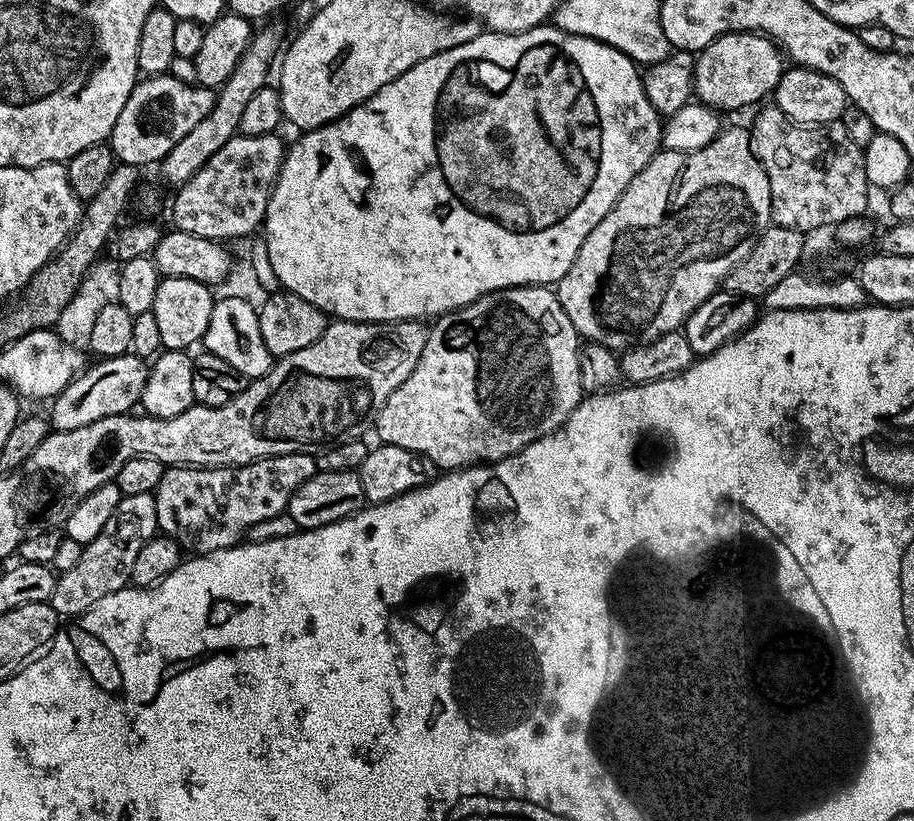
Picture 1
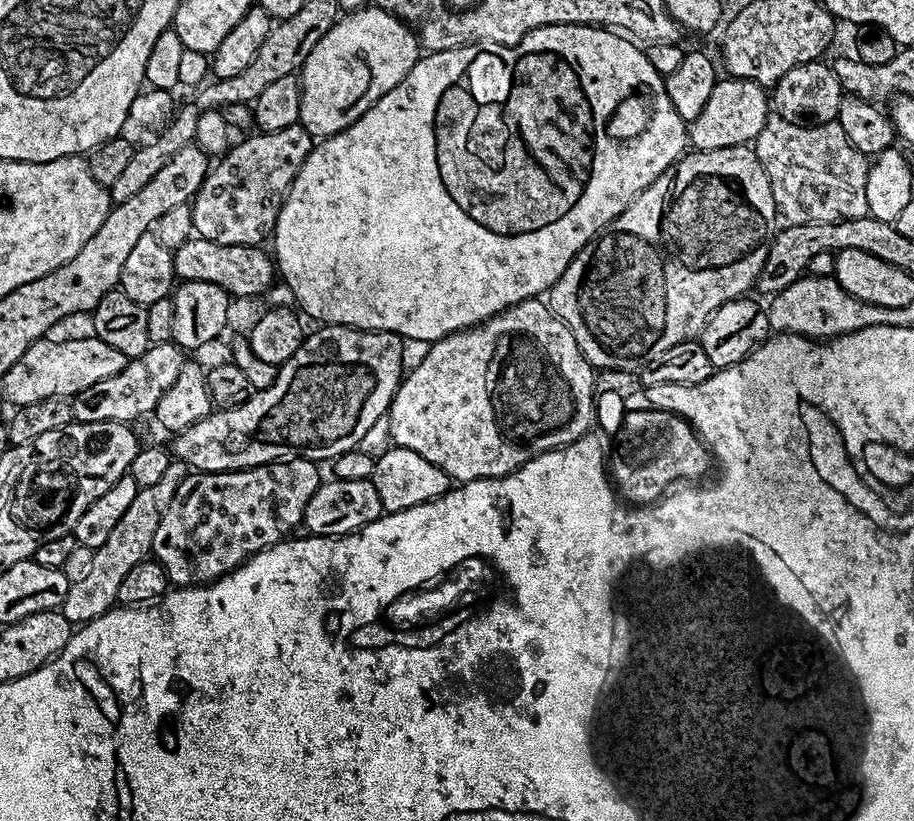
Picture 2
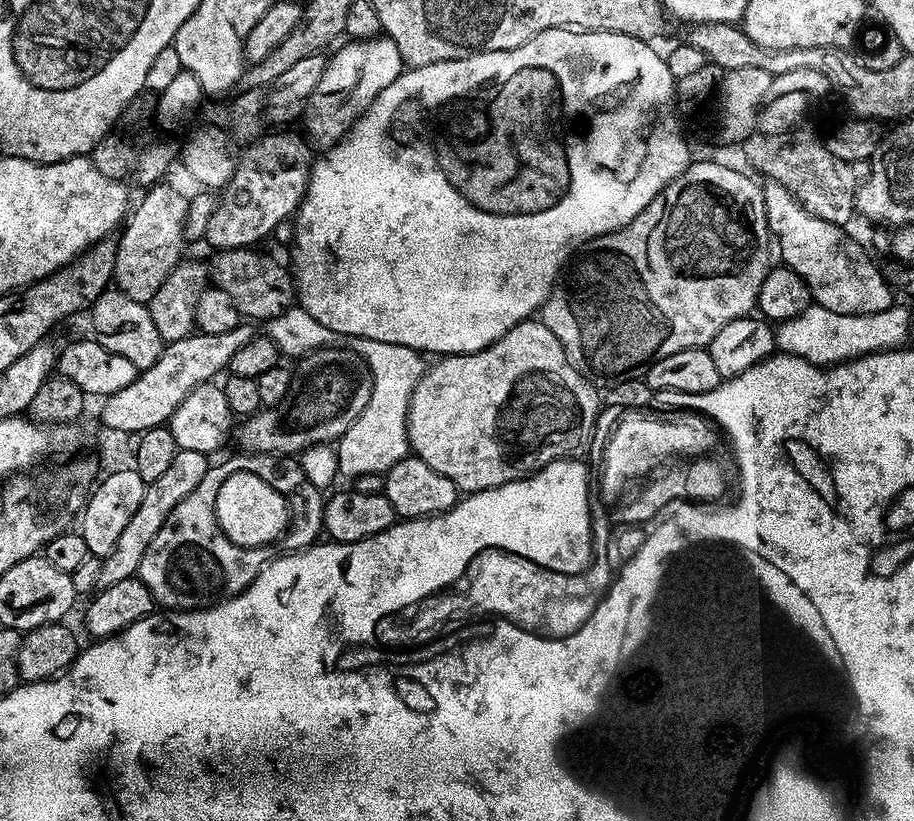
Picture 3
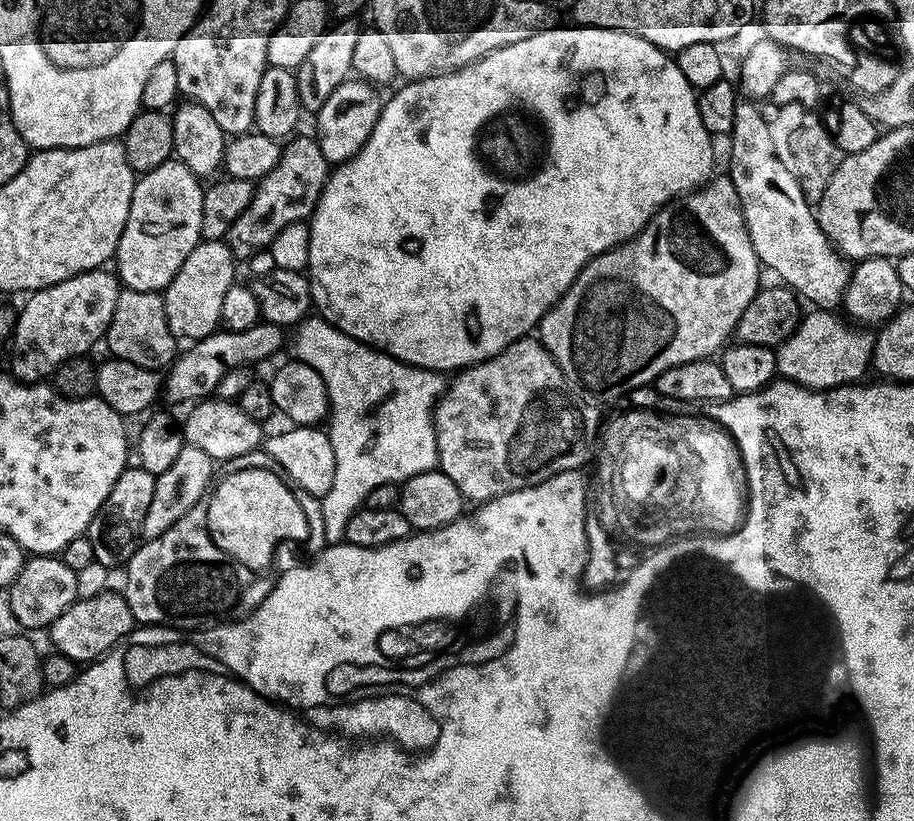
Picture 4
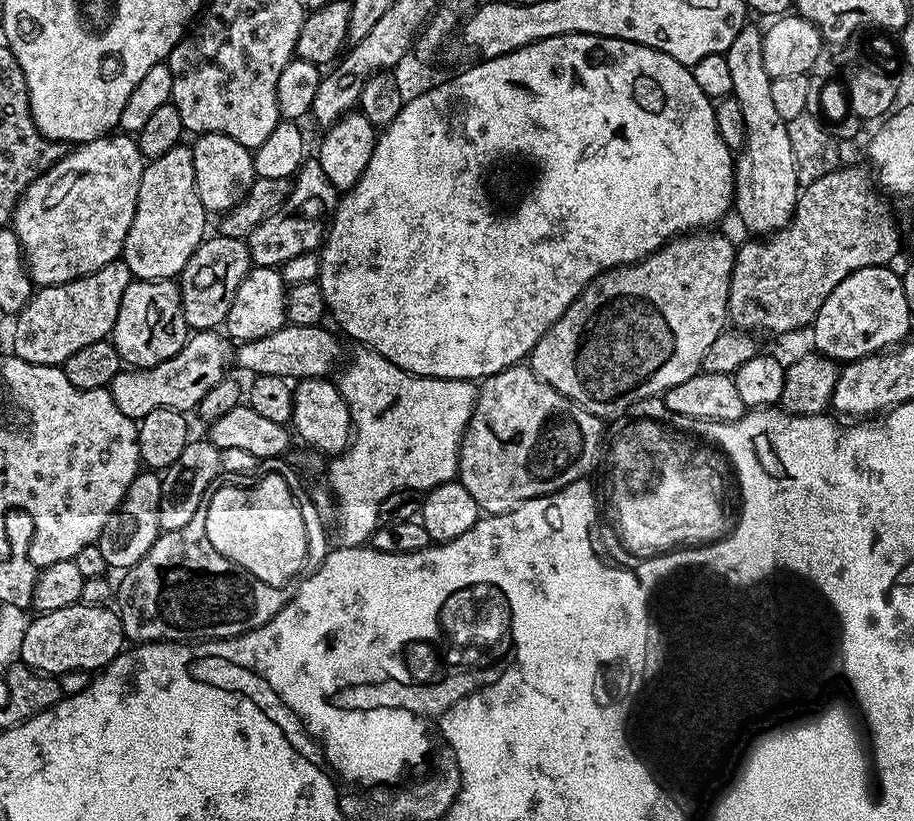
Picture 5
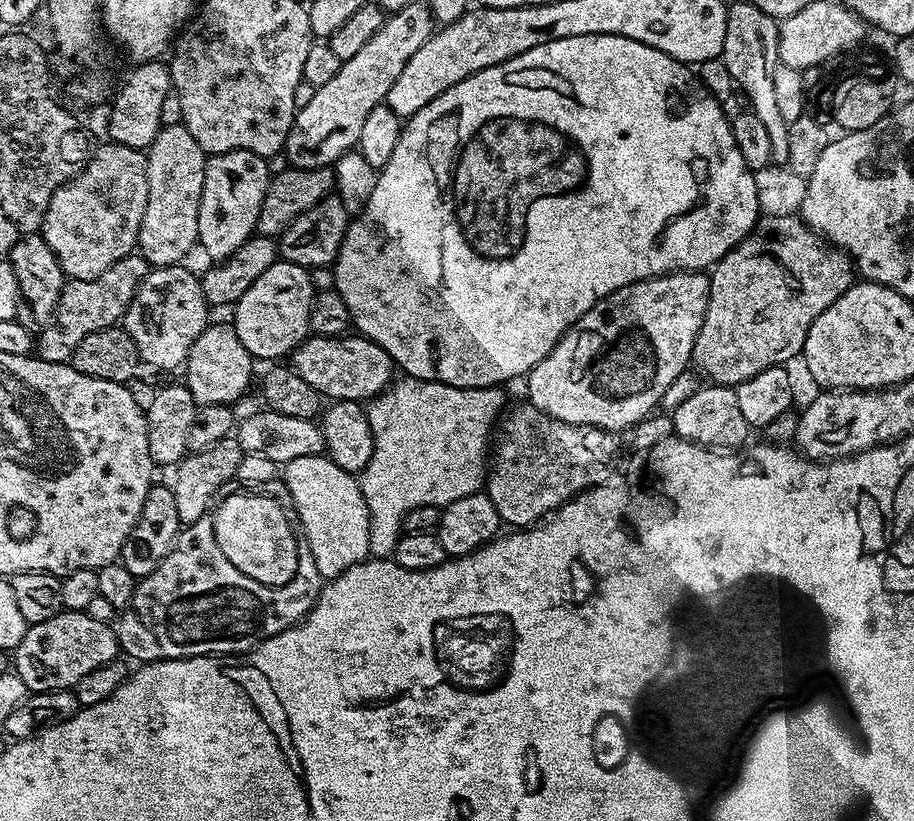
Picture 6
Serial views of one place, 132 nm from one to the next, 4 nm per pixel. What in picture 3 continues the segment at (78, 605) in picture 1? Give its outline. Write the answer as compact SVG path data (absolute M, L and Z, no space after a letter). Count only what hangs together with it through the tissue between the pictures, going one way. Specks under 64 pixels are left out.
M198 450L176 451L174 462L170 462L169 468L161 476L154 478L152 484L145 487L142 506L138 506L138 510L134 510L134 518L130 518L126 530L122 530L122 538L118 538L112 553L101 559L98 574L100 588L114 586L114 582L122 582L122 578L130 578L139 573L142 554L146 554L146 546L150 546L150 538L154 538L154 534L158 534L158 530L162 530L162 524L166 522L166 518L170 517L170 512L182 502L182 498L186 498L194 490L194 486L198 486L198 482L202 482L209 467L210 460L205 453Z

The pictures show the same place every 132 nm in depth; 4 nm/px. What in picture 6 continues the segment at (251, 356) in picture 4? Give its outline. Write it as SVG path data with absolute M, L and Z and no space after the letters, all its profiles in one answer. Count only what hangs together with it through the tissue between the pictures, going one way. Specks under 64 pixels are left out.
M345 334L334 338L309 335L291 353L290 364L299 377L310 382L310 386L320 392L321 397L332 402L367 402L383 392L394 379L394 365L390 354L386 354L386 350L382 350L382 346L378 346L373 340L359 334Z

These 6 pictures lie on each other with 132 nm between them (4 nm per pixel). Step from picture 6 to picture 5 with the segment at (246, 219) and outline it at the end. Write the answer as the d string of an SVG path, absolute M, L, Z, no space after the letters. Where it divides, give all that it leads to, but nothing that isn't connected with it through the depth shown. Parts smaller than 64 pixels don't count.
M201 132L193 140L196 141L191 141L190 147L194 162L194 178L198 198L202 202L205 213L229 212L256 181L253 149L242 146L242 142L234 142L234 138L230 138L226 134L217 132Z

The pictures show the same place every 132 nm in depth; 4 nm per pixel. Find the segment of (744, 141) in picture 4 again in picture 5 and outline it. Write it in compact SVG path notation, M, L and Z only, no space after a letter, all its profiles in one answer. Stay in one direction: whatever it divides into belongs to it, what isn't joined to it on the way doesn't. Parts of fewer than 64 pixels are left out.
M745 26L730 42L726 53L726 62L730 66L730 75L734 82L732 96L742 106L742 119L746 122L746 142L734 160L736 170L736 194L734 212L749 228L752 234L767 234L784 228L792 221L792 212L796 208L798 185L794 150L790 150L788 121L783 120L774 107L774 97L770 95L772 77L766 74L762 66L763 31L758 27Z

